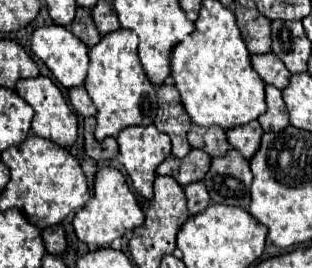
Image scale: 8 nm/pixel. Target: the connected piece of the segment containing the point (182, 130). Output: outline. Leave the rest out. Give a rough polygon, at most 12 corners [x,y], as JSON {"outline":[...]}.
{"outline":[[173,85],[157,87],[155,125],[183,159],[191,119]]}

